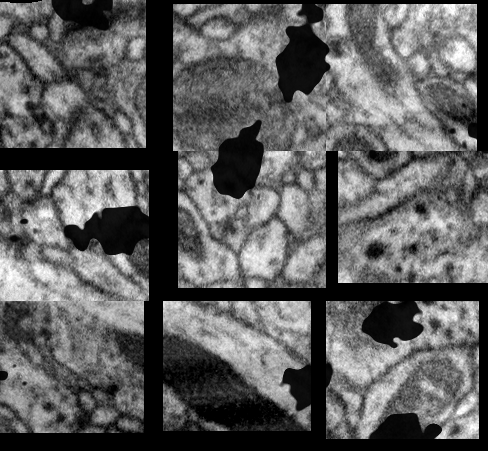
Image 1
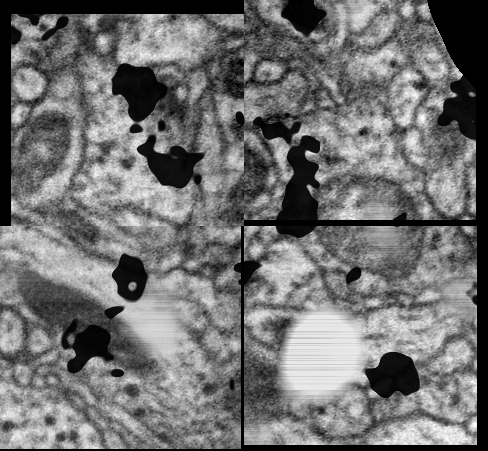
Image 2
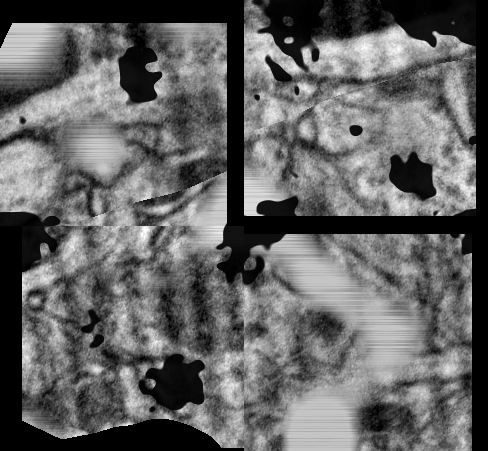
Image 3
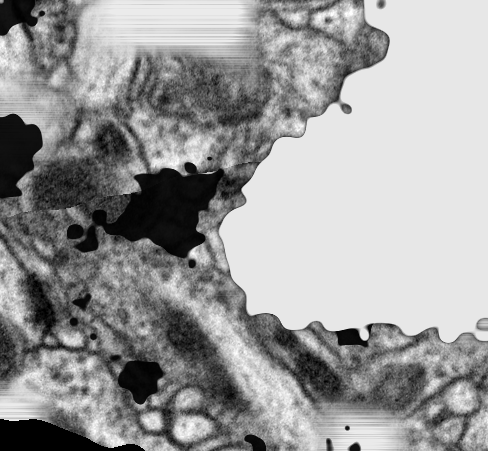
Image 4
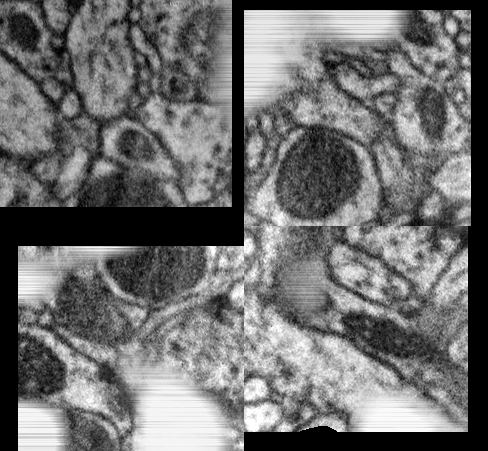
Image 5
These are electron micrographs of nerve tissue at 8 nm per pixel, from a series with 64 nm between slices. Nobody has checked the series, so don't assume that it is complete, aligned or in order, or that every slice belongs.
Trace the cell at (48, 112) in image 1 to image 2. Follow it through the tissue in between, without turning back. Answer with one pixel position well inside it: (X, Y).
(457, 355)

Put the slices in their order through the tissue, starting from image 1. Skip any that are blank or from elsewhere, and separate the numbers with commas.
1, 3, 2, 4, 5

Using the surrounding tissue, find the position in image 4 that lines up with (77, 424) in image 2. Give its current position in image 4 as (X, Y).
(96, 373)

